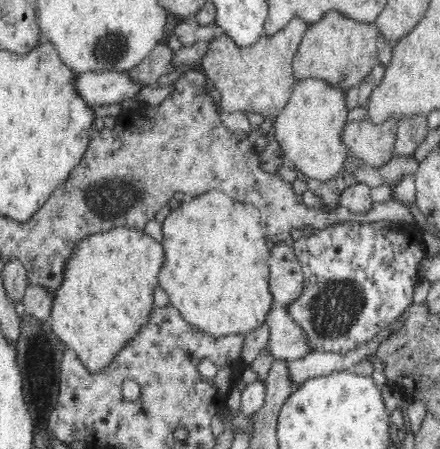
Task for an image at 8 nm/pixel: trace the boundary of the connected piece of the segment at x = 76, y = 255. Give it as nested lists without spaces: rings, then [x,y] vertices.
[[[120,226],[108,232],[96,232],[80,240],[72,256],[64,264],[64,280],[53,296],[48,323],[56,337],[74,351],[90,373],[100,373],[117,358],[117,354],[140,333],[140,326],[148,320],[154,306],[154,290],[158,286],[158,272],[164,262],[164,249],[152,236],[132,228]]]

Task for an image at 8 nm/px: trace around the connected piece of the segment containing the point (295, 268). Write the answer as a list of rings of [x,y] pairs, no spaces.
[[[280,241],[274,243],[269,252],[269,288],[275,306],[294,303],[303,293],[302,263],[297,259],[292,246]]]

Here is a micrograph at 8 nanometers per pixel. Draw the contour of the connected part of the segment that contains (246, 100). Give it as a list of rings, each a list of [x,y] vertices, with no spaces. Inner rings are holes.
[[[296,16],[296,18],[289,20],[288,24],[286,24],[280,32],[273,33],[272,36],[263,34],[254,44],[246,46],[246,48],[240,48],[239,45],[235,44],[235,41],[225,33],[211,38],[208,42],[207,53],[202,60],[202,69],[207,75],[209,84],[213,86],[220,111],[241,111],[246,113],[252,110],[263,114],[264,118],[273,121],[278,114],[282,112],[285,104],[288,104],[292,89],[296,84],[296,78],[292,70],[292,62],[294,54],[296,54],[302,36],[304,36],[307,28],[308,24],[299,16]]]

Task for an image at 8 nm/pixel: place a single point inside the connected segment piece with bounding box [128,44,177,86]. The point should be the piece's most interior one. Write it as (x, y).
(160, 61)

